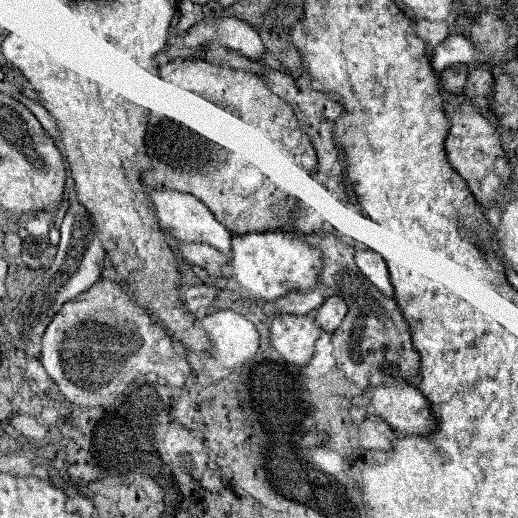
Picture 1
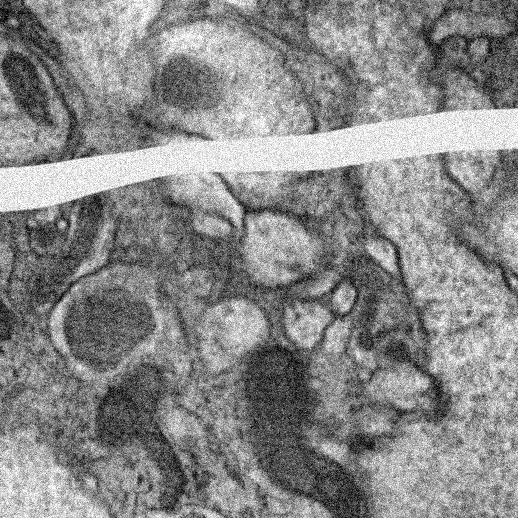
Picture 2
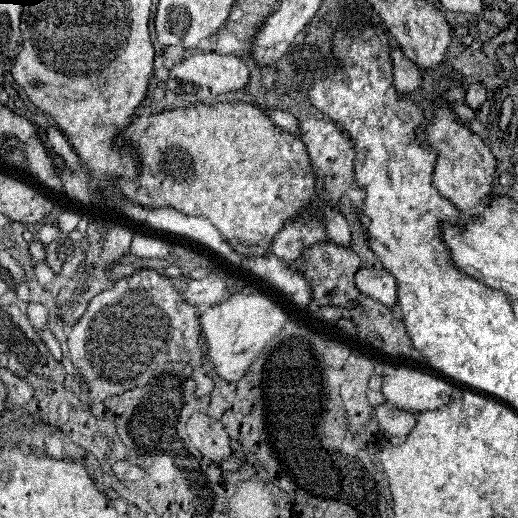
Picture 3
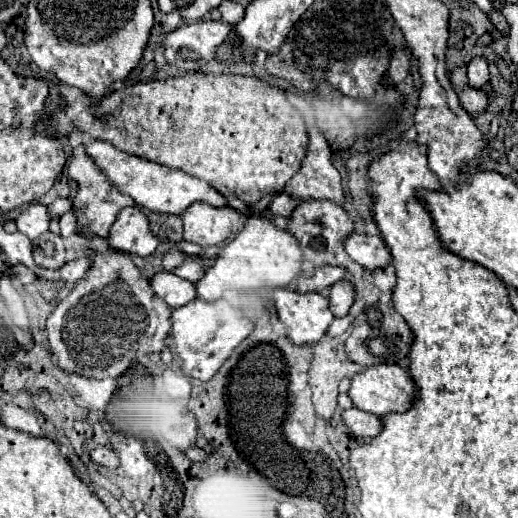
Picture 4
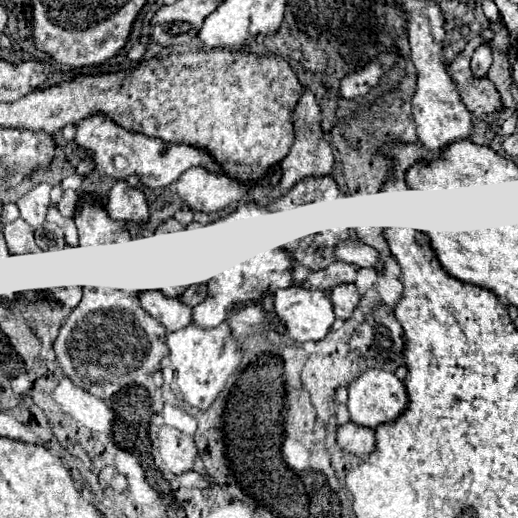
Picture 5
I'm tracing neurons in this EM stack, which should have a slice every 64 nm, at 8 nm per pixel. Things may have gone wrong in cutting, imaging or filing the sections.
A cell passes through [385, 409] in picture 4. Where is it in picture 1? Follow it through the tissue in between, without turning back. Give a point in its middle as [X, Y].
[405, 408]

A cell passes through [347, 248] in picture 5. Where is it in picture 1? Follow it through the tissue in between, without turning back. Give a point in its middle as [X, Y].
[372, 267]

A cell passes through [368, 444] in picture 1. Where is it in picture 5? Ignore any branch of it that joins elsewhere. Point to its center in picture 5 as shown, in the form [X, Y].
[362, 442]

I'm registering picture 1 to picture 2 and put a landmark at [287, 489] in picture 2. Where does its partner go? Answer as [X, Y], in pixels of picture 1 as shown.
[282, 499]

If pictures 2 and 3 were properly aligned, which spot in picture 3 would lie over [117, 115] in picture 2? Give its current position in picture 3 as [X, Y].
[113, 199]

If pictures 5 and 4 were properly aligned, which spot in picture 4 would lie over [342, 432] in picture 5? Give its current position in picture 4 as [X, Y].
[340, 415]

